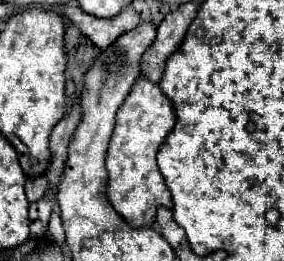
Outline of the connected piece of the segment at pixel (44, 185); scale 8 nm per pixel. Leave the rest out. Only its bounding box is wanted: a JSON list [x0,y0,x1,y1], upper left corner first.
[25,176,48,203]

